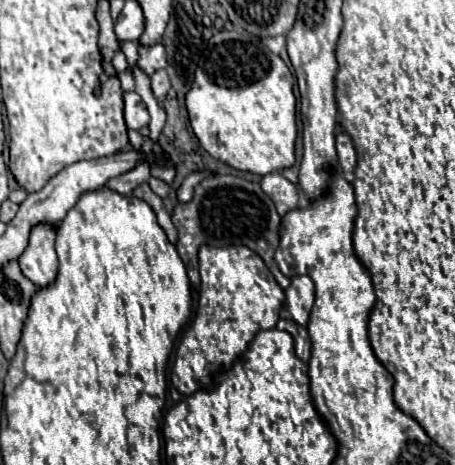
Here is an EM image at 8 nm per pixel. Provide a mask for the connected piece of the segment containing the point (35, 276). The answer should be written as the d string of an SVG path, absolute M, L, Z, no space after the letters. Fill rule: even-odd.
M41 221L33 225L29 233L29 245L19 257L21 271L37 287L53 283L57 275L57 253L55 253L55 229L51 223Z

